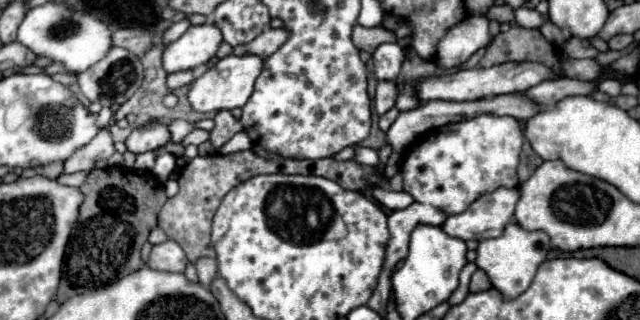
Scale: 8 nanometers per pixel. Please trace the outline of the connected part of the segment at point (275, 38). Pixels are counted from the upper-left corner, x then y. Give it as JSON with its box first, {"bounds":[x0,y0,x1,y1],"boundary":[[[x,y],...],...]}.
{"bounds":[234,27,288,59],"boundary":[[[284,27],[282,29],[266,29],[254,41],[234,47],[234,55],[238,55],[238,57],[242,57],[242,55],[258,55],[258,57],[266,59],[274,51],[278,51],[286,43],[286,39],[288,39],[288,31]]]}

